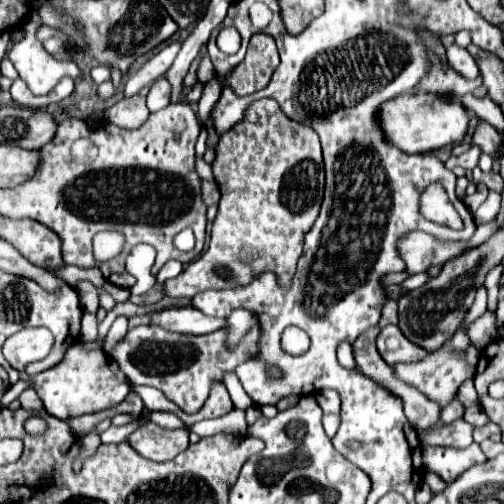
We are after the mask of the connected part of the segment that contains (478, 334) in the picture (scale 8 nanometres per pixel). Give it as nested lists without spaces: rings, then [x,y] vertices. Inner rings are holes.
[[[486,309],[486,313],[470,325],[468,337],[474,347],[486,347],[488,341],[494,341],[496,339],[496,313],[492,309]]]

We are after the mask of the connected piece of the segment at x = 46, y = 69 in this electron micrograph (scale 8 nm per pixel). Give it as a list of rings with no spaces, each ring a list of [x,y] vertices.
[[[32,11],[22,24],[24,39],[14,43],[8,51],[8,59],[14,63],[20,79],[24,79],[36,95],[50,93],[64,75],[77,77],[81,73],[76,63],[58,61],[46,53],[42,43],[36,39],[36,31],[42,25],[37,12]]]

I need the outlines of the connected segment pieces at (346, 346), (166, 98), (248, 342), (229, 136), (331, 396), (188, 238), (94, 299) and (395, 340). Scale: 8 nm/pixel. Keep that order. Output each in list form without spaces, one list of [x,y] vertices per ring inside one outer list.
[[[340,343],[340,347],[338,347],[338,361],[340,361],[340,365],[346,367],[346,369],[356,367],[356,365],[354,365],[352,345],[350,345],[350,343]]]
[[[160,79],[152,85],[150,93],[148,93],[148,109],[150,111],[160,111],[164,107],[170,105],[170,97],[172,97],[172,85],[168,79]]]
[[[138,325],[128,329],[124,339],[112,347],[110,357],[120,363],[132,385],[148,385],[160,389],[182,411],[196,413],[214,383],[224,381],[224,375],[236,371],[238,365],[260,353],[260,325],[254,325],[236,347],[228,347],[228,331],[220,329],[208,335],[182,335],[158,325]]]
[[[260,99],[250,105],[244,123],[220,133],[212,171],[220,187],[220,203],[210,233],[210,247],[176,279],[166,281],[166,295],[194,297],[206,289],[246,287],[266,271],[274,271],[282,283],[290,283],[302,253],[304,235],[312,229],[324,195],[324,163],[316,131],[306,123],[288,119],[276,101]]]
[[[326,389],[326,391],[316,393],[314,397],[316,397],[318,405],[322,407],[322,411],[324,411],[326,415],[338,415],[338,413],[340,413],[340,397],[338,397],[336,391]]]
[[[184,229],[180,231],[176,237],[174,237],[174,247],[178,251],[192,251],[194,249],[194,233],[190,229]]]
[[[81,281],[77,284],[76,291],[80,299],[80,304],[84,307],[84,311],[96,313],[98,307],[100,307],[100,303],[98,303],[98,291],[94,289],[94,285],[86,283],[86,281]]]
[[[388,325],[380,331],[378,335],[378,353],[382,355],[382,359],[388,365],[396,365],[396,363],[418,362],[426,353],[424,349],[412,345],[396,325]]]

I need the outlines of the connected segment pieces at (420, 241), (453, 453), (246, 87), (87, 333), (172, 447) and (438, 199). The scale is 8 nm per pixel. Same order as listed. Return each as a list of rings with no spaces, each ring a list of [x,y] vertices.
[[[492,223],[478,225],[476,233],[468,241],[440,241],[424,231],[408,231],[398,239],[398,253],[402,257],[408,257],[406,269],[414,275],[460,257],[462,253],[486,241],[494,233],[494,229],[496,225]]]
[[[472,443],[468,449],[454,447],[424,447],[422,451],[424,465],[440,475],[446,483],[452,483],[460,473],[476,463],[484,463],[486,455],[482,453],[478,443]]]
[[[256,33],[250,39],[244,60],[224,77],[224,85],[240,97],[256,93],[270,83],[270,77],[276,71],[272,61],[278,63],[274,39],[268,34]]]
[[[84,313],[84,317],[82,317],[80,339],[86,341],[86,343],[88,343],[88,341],[98,341],[98,323],[96,323],[96,315]]]
[[[148,423],[134,431],[128,443],[150,461],[170,461],[188,447],[188,429],[162,429]]]
[[[430,185],[426,193],[420,197],[420,209],[426,217],[430,217],[436,223],[442,223],[452,229],[460,230],[463,227],[462,220],[454,206],[446,195],[442,195],[440,185]]]

